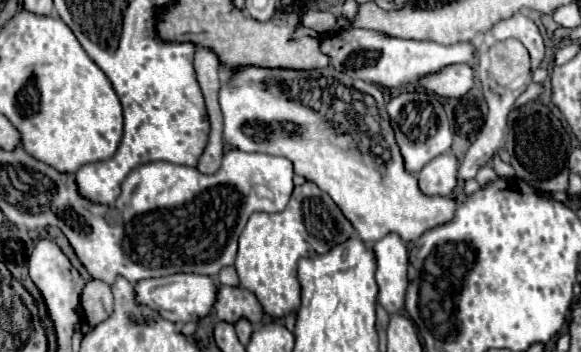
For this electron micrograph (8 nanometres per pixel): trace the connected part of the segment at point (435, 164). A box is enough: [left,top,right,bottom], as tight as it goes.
[418,154,458,196]

